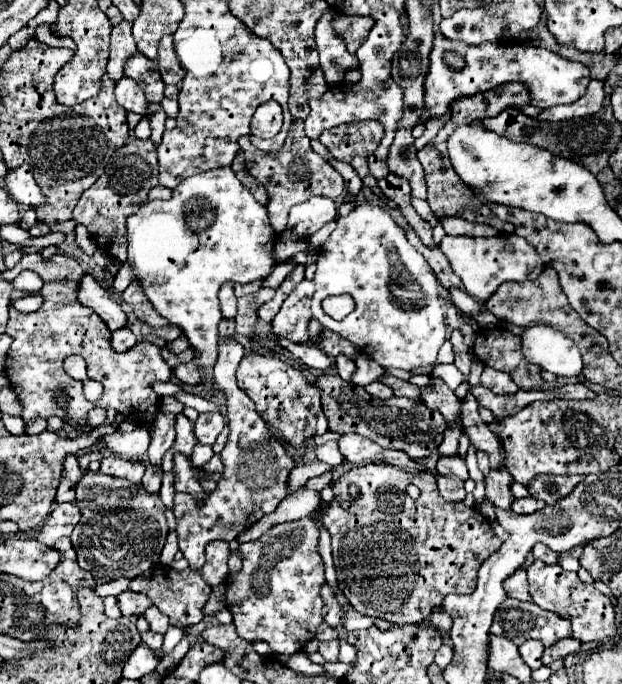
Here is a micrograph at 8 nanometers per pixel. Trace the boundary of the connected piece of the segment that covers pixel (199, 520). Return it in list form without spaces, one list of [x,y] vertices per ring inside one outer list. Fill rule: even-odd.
[[[221,340],[221,352],[217,366],[213,368],[215,388],[225,392],[227,398],[227,420],[229,420],[229,440],[221,452],[223,460],[223,480],[217,484],[213,494],[207,494],[203,504],[197,504],[189,494],[175,494],[175,518],[179,534],[179,550],[189,562],[191,570],[199,570],[205,562],[205,544],[211,540],[235,540],[241,532],[253,526],[259,518],[273,512],[279,502],[287,496],[287,476],[295,462],[285,452],[285,446],[269,432],[269,426],[257,414],[253,400],[243,394],[235,382],[237,366],[243,358],[243,346],[239,342]]]

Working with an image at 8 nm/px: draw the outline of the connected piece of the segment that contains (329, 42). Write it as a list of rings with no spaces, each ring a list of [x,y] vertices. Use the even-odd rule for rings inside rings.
[[[325,12],[323,18],[317,22],[317,28],[315,28],[317,52],[321,58],[321,70],[325,74],[327,84],[337,84],[337,82],[341,84],[343,72],[359,66],[357,56],[347,52],[343,40],[331,28],[331,20],[335,14],[337,12]]]

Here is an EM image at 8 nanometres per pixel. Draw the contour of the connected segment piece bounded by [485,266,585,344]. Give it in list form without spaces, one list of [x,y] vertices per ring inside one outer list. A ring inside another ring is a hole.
[[[549,266],[533,282],[505,282],[505,284],[501,284],[497,288],[497,292],[485,302],[485,308],[489,308],[489,312],[493,312],[499,320],[505,320],[505,322],[511,322],[511,324],[517,324],[517,326],[523,326],[523,328],[531,326],[537,320],[547,322],[555,330],[561,330],[563,334],[567,334],[569,338],[575,336],[577,344],[583,344],[579,334],[585,332],[585,322],[569,306],[563,290],[559,286],[557,272]]]

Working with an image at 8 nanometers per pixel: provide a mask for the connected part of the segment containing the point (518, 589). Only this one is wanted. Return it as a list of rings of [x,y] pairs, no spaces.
[[[517,570],[513,576],[509,576],[505,582],[503,582],[503,588],[507,592],[509,598],[515,598],[515,600],[525,600],[529,602],[529,588],[527,588],[527,576],[525,576],[525,570]]]

